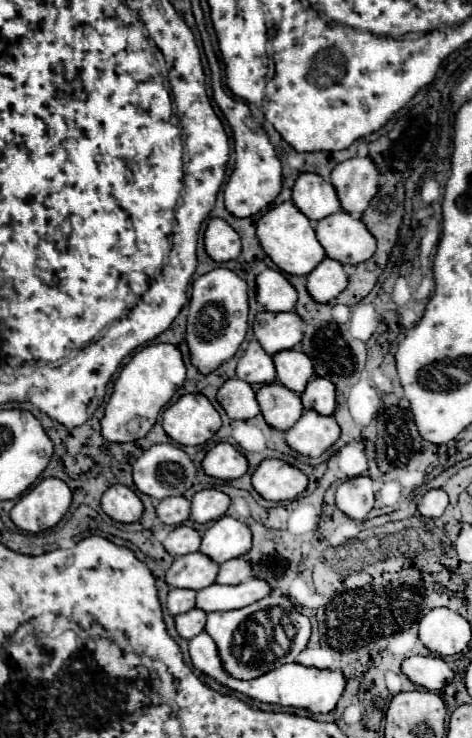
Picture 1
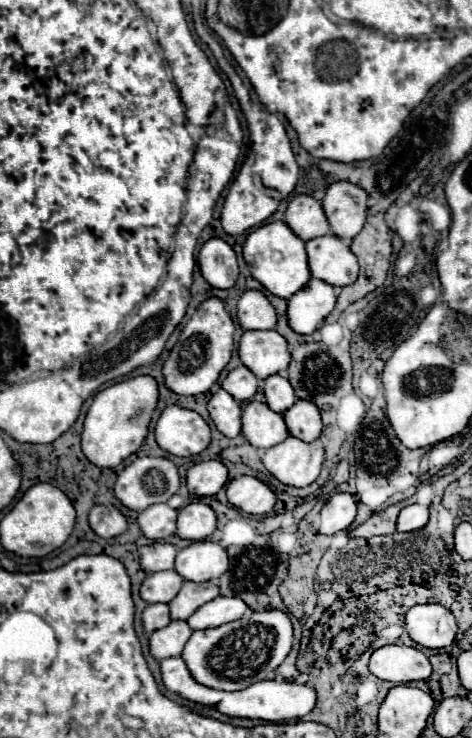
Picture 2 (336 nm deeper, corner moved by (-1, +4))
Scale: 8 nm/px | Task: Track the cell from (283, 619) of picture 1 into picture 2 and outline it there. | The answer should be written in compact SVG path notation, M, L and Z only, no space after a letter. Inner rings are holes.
M270 608L270 610L262 610L262 612L254 612L248 610L242 618L216 626L216 628L206 628L206 630L194 630L190 640L184 646L182 658L186 658L186 664L190 666L190 672L194 674L194 678L210 688L216 690L244 690L260 680L268 678L268 672L276 670L284 658L288 656L290 648L292 648L292 640L294 640L294 626L288 618L288 614L284 614L278 608Z

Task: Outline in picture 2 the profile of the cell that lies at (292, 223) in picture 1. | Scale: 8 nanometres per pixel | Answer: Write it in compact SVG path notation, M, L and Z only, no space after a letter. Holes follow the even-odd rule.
M276 220L268 222L256 230L252 230L244 242L244 260L252 272L252 276L274 296L290 298L310 280L308 268L308 254L304 248L304 240L298 238L286 222Z

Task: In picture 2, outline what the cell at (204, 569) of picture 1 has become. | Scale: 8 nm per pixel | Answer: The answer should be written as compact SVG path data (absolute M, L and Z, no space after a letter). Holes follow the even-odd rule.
M176 570L150 572L140 586L140 594L148 604L156 604L156 602L168 604L180 592L182 584L184 584L184 578Z

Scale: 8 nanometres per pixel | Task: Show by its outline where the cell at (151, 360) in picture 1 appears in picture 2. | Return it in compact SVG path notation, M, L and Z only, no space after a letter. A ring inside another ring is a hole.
M134 376L98 392L88 408L82 430L82 452L100 468L114 468L134 454L146 440L152 412L158 404L158 382L152 376Z

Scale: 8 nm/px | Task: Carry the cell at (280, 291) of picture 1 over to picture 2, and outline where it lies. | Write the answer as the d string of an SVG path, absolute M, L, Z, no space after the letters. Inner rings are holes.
M246 290L238 302L238 318L244 330L276 328L276 310L260 290Z

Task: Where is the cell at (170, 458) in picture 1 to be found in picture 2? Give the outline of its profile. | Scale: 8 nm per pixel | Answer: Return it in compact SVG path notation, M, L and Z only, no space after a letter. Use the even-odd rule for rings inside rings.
M142 456L142 458L136 458L130 466L126 466L118 474L118 480L114 484L114 494L130 510L142 512L152 504L168 502L168 498L172 494L176 494L178 488L180 488L180 474L178 474L178 468L172 460L156 458L156 456Z

